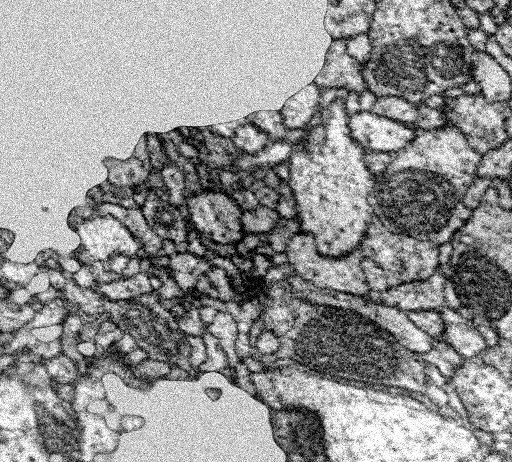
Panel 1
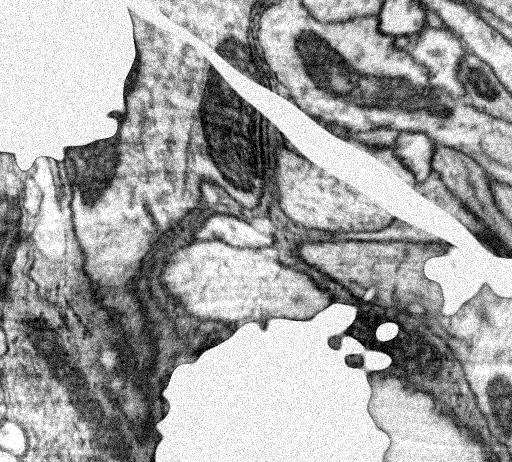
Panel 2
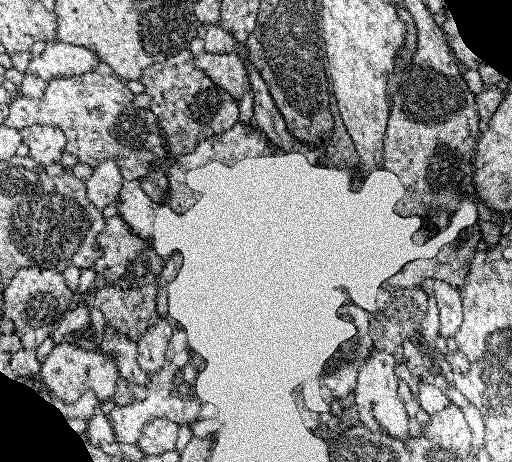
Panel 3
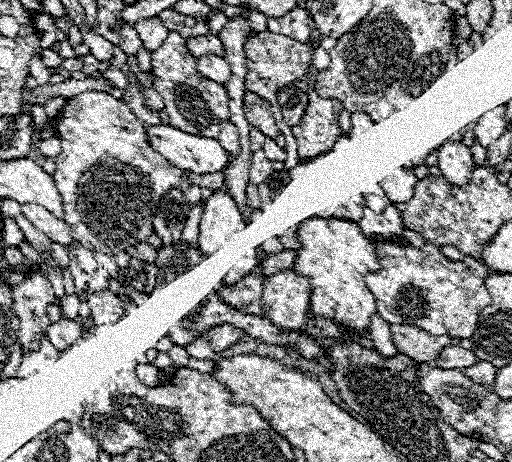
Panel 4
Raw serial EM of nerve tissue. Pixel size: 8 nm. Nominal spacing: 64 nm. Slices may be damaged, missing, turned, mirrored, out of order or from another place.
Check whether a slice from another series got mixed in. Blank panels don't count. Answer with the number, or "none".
2

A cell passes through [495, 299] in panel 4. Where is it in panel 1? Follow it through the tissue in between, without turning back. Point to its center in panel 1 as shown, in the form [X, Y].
[494, 256]

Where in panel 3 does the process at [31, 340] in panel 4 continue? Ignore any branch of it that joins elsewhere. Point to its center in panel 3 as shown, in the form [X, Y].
[459, 360]

